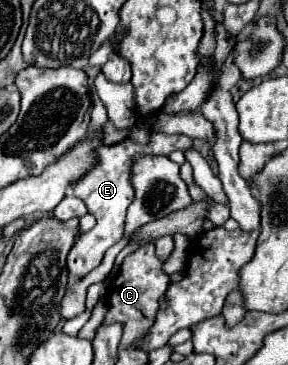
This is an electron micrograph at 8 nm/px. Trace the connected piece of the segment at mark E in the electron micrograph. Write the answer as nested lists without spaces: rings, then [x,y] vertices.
[[[151,130],[149,142],[143,144],[143,146],[139,142],[131,140],[131,138],[125,138],[119,144],[113,144],[113,146],[101,144],[97,148],[97,154],[99,154],[99,160],[101,160],[99,166],[93,168],[93,172],[87,172],[81,178],[81,182],[73,184],[73,188],[71,188],[71,194],[77,196],[79,200],[83,200],[87,204],[87,208],[89,208],[89,214],[93,214],[95,220],[97,220],[95,226],[89,232],[85,232],[75,242],[75,246],[69,252],[67,268],[69,268],[71,276],[83,278],[93,268],[97,268],[101,264],[107,248],[111,248],[121,238],[123,224],[125,224],[125,212],[127,212],[127,208],[129,208],[129,204],[133,202],[133,196],[135,196],[133,184],[131,184],[135,156],[169,156],[175,150],[185,152],[191,146],[193,146],[193,140],[189,136],[183,136],[183,134],[165,134],[165,132]]]

